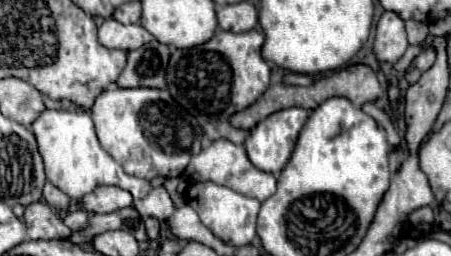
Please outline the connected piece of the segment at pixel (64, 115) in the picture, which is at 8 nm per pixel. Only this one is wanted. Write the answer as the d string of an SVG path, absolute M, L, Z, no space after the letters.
M44 109L32 123L32 131L36 135L38 149L46 165L46 179L76 201L98 185L122 187L130 191L134 199L146 197L148 191L152 189L150 181L124 173L124 169L100 147L90 109L79 111Z

